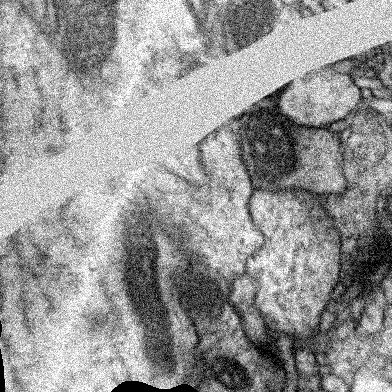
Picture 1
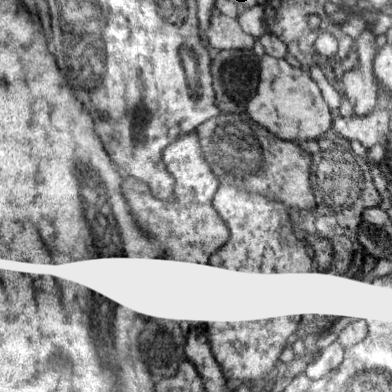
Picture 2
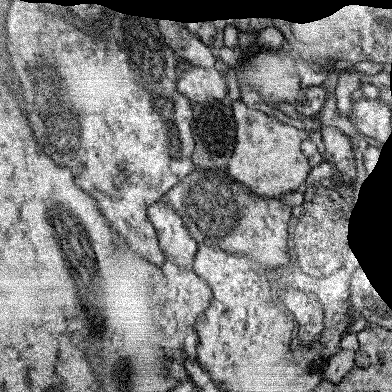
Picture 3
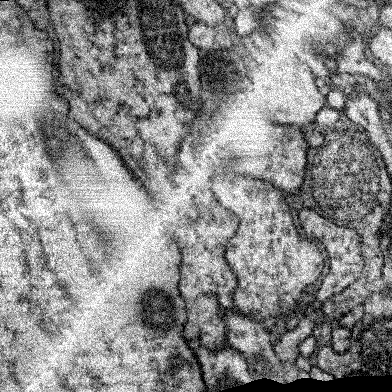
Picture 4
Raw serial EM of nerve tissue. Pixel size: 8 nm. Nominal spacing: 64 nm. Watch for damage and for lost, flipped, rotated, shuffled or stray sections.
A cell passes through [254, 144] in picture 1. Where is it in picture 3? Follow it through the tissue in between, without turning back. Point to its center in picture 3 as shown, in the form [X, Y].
[220, 213]

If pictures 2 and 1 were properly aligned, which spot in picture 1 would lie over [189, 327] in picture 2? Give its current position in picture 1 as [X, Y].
[235, 280]

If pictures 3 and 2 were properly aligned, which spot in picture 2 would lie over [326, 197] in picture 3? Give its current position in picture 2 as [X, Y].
[344, 154]

